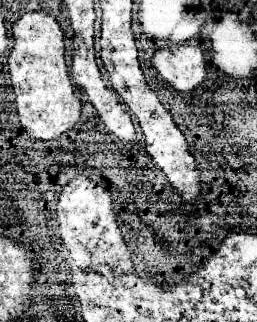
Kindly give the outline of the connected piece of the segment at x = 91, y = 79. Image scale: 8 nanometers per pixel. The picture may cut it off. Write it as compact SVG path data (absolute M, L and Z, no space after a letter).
M74 51L74 63L70 71L72 79L86 91L88 101L95 109L108 109L108 103L124 109L118 93L100 75L100 67L96 63L96 51Z

